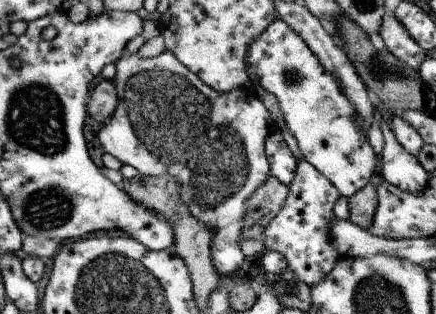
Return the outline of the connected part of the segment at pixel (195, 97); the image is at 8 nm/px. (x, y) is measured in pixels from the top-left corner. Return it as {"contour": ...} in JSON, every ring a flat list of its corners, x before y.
{"contour":[[165,50,163,54,156,57,146,59,139,58,137,54,124,55,116,64,116,75,112,79,112,84,117,92,119,100,115,112,110,116,108,122,100,130,98,140,106,153,118,158,122,165,130,165,138,170,142,177,160,177,168,174,173,177,179,185,179,198,181,202,189,209,191,216,198,220,198,223,209,227,210,231,214,231,215,235,210,242,210,253,212,265,215,272,218,272,222,282,229,283,228,275,234,272,244,262,245,255,241,250,241,236,245,226,245,217,247,216,247,203,249,199,269,180,271,171,265,154,265,141,271,132,278,130,277,124,272,119,271,112,257,98,255,90,252,86,239,87,229,92,218,93,212,88,206,86,196,74,193,74,186,66,183,66,171,51]]}

